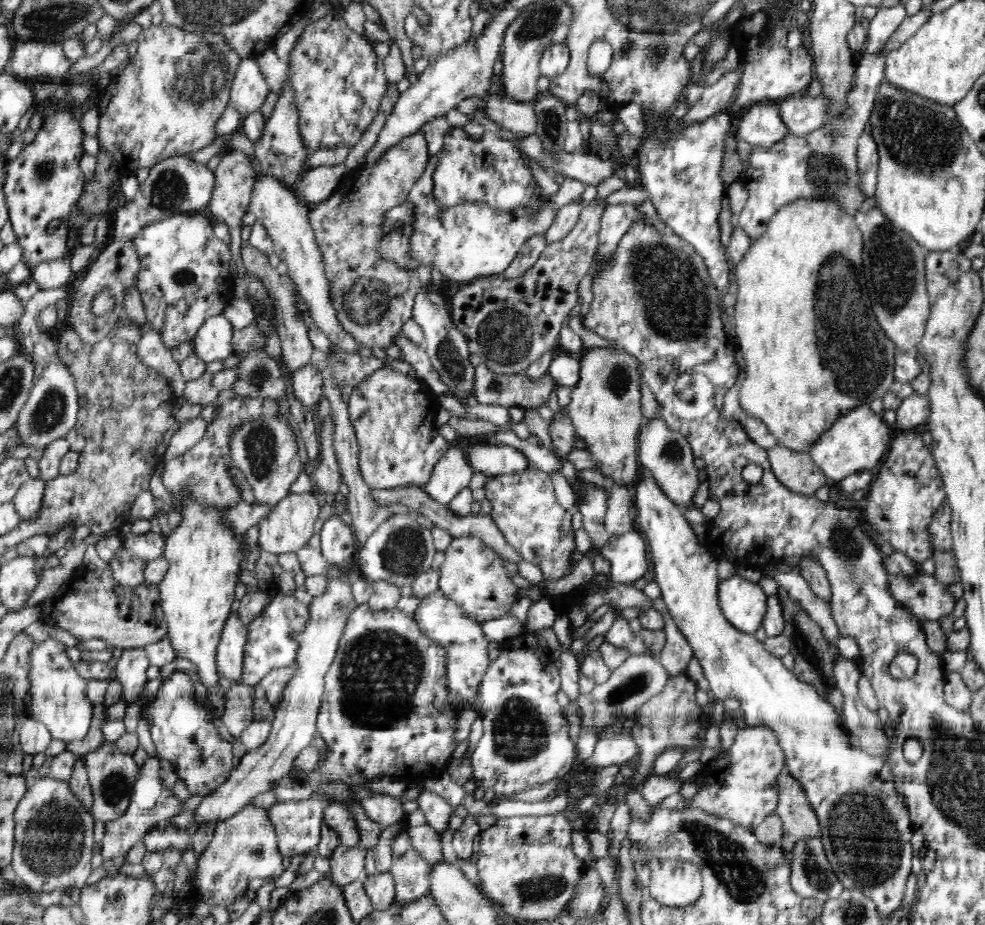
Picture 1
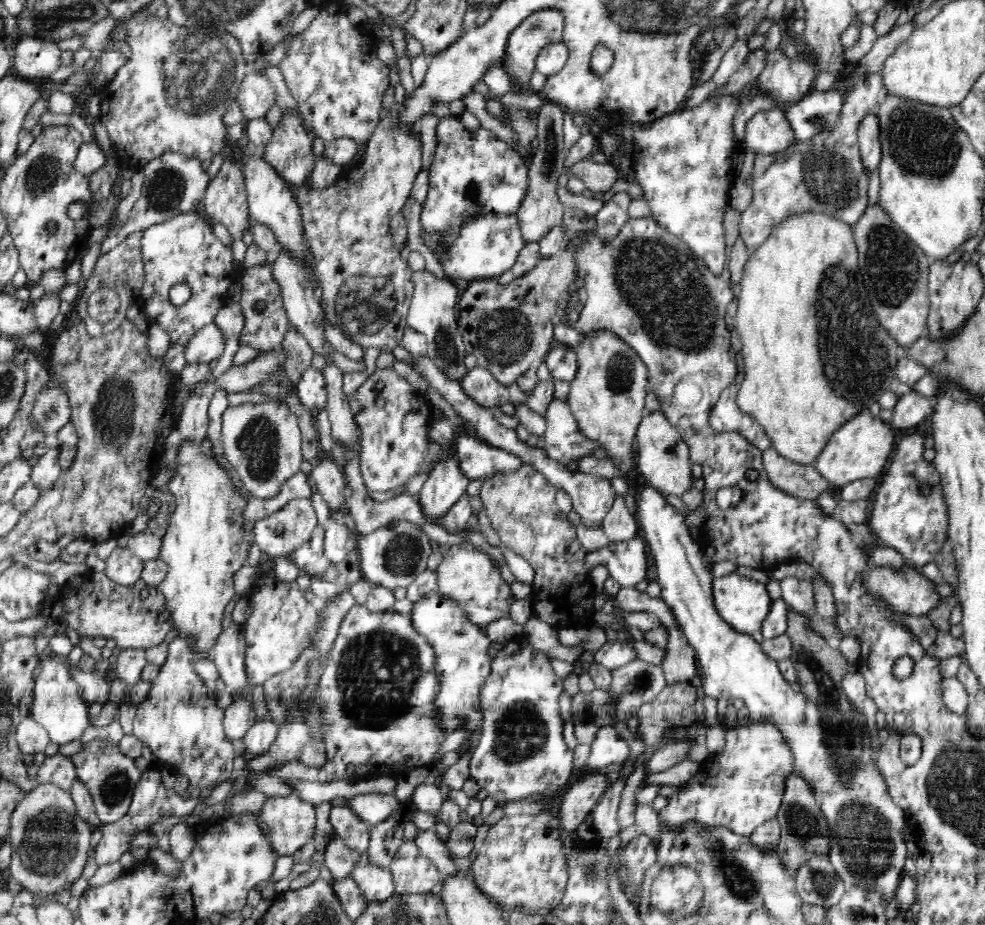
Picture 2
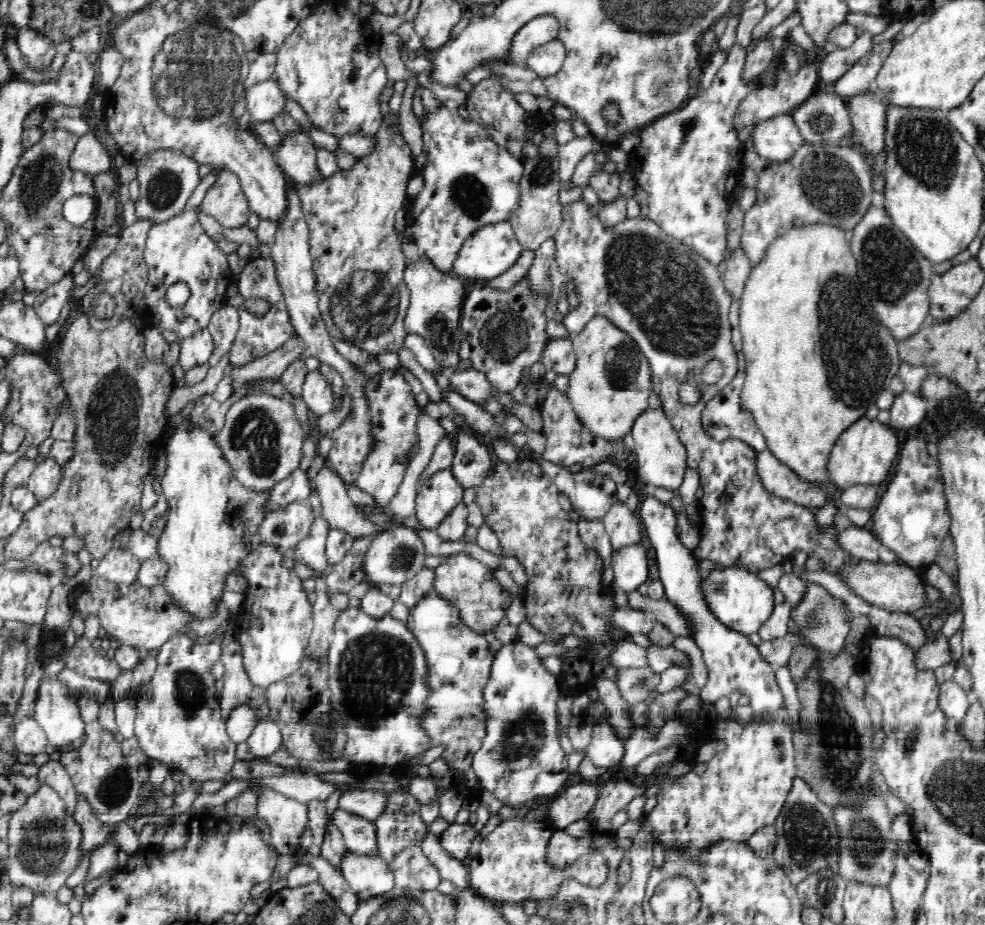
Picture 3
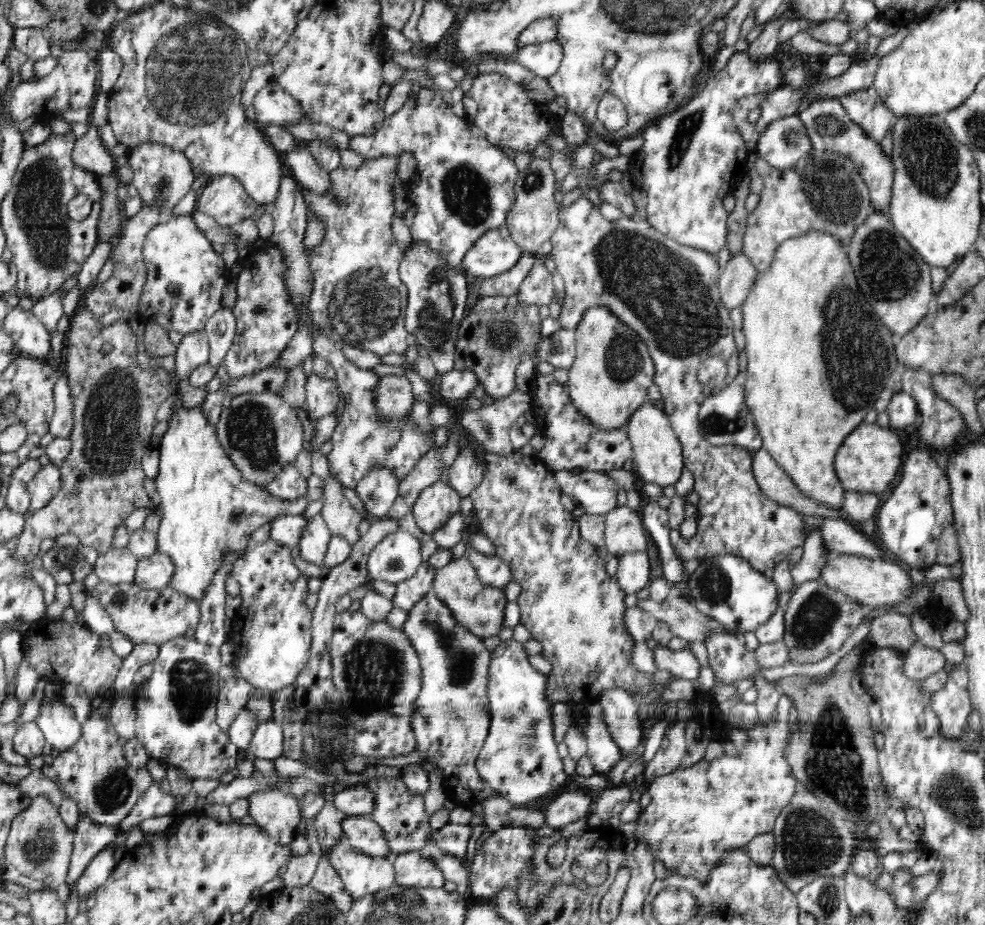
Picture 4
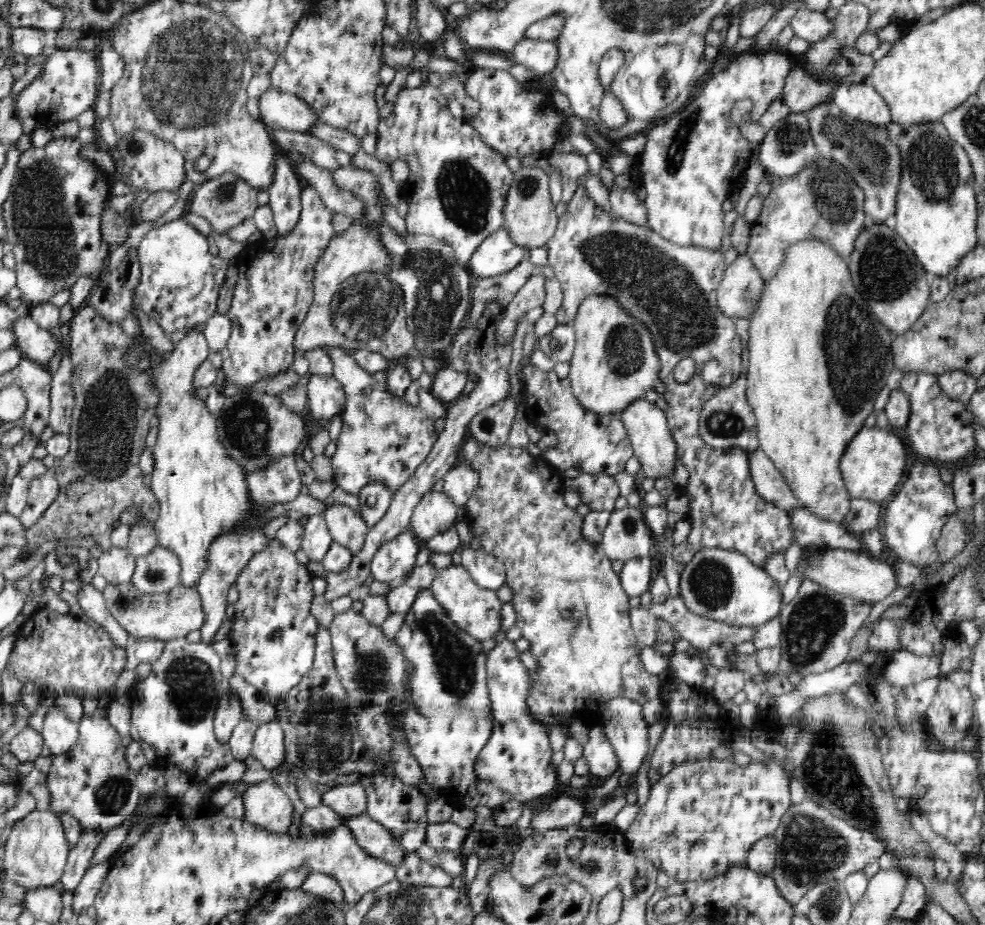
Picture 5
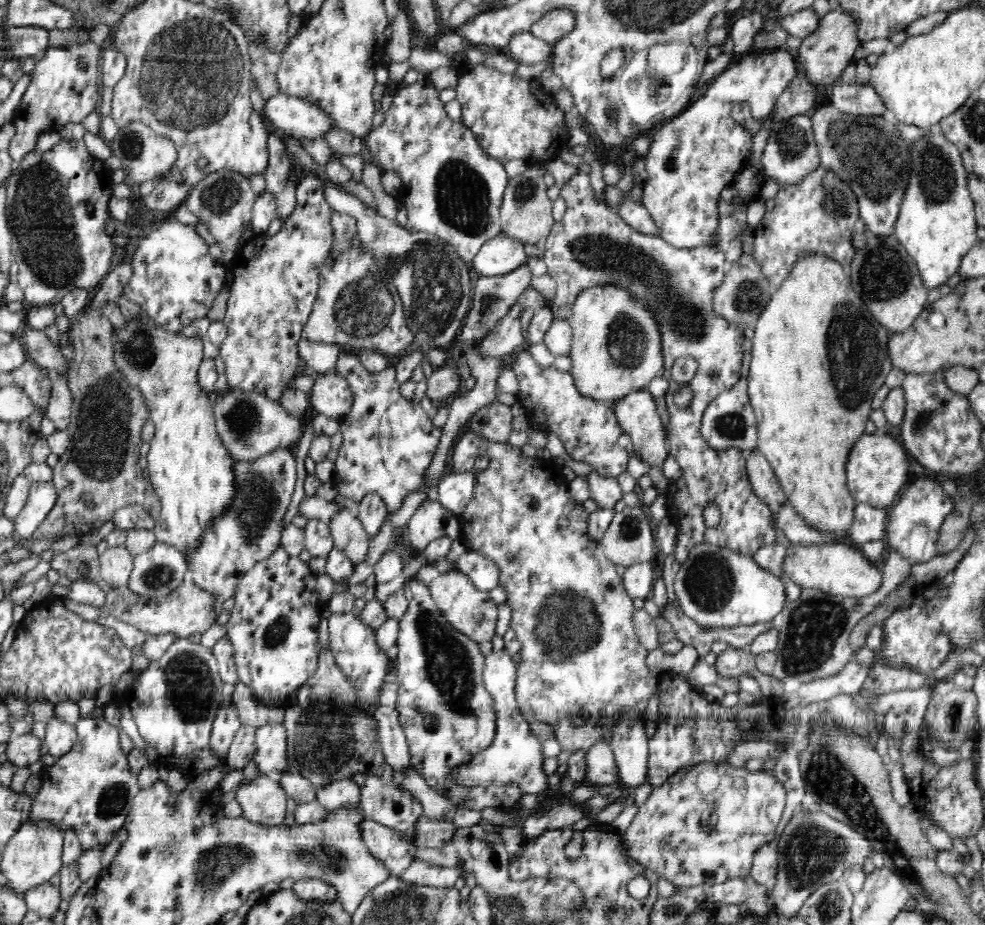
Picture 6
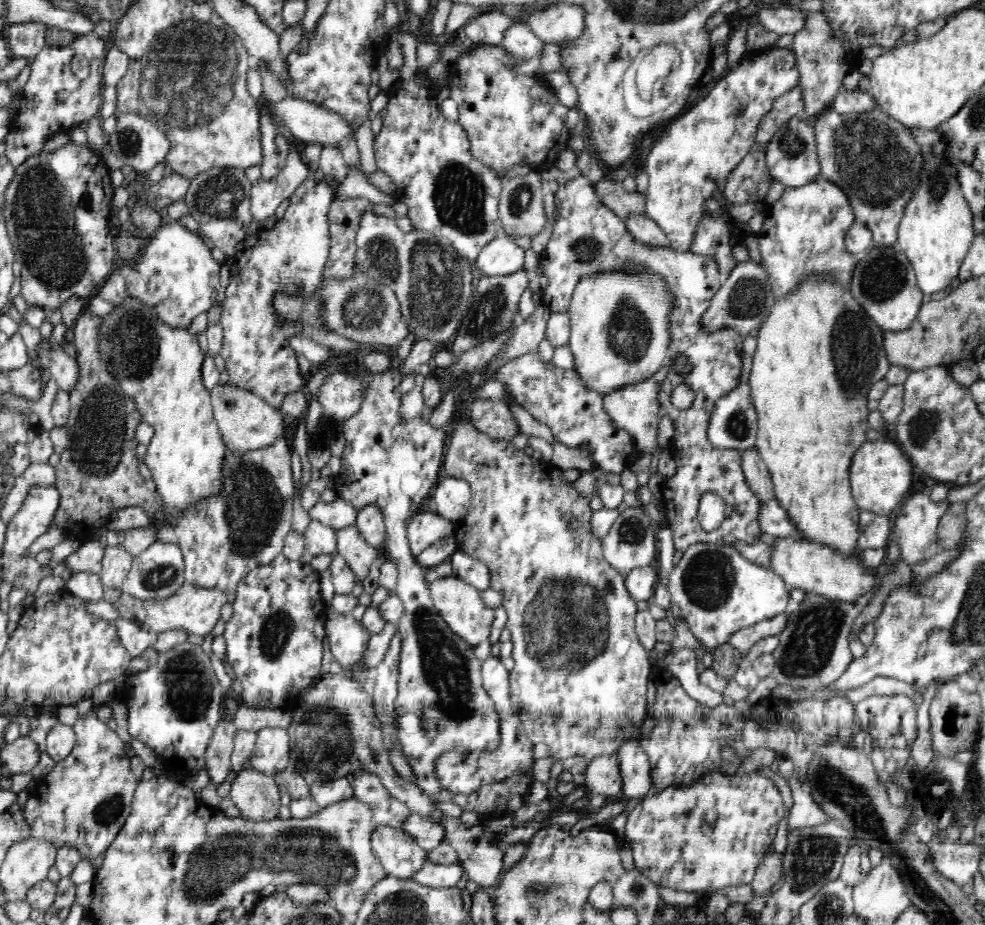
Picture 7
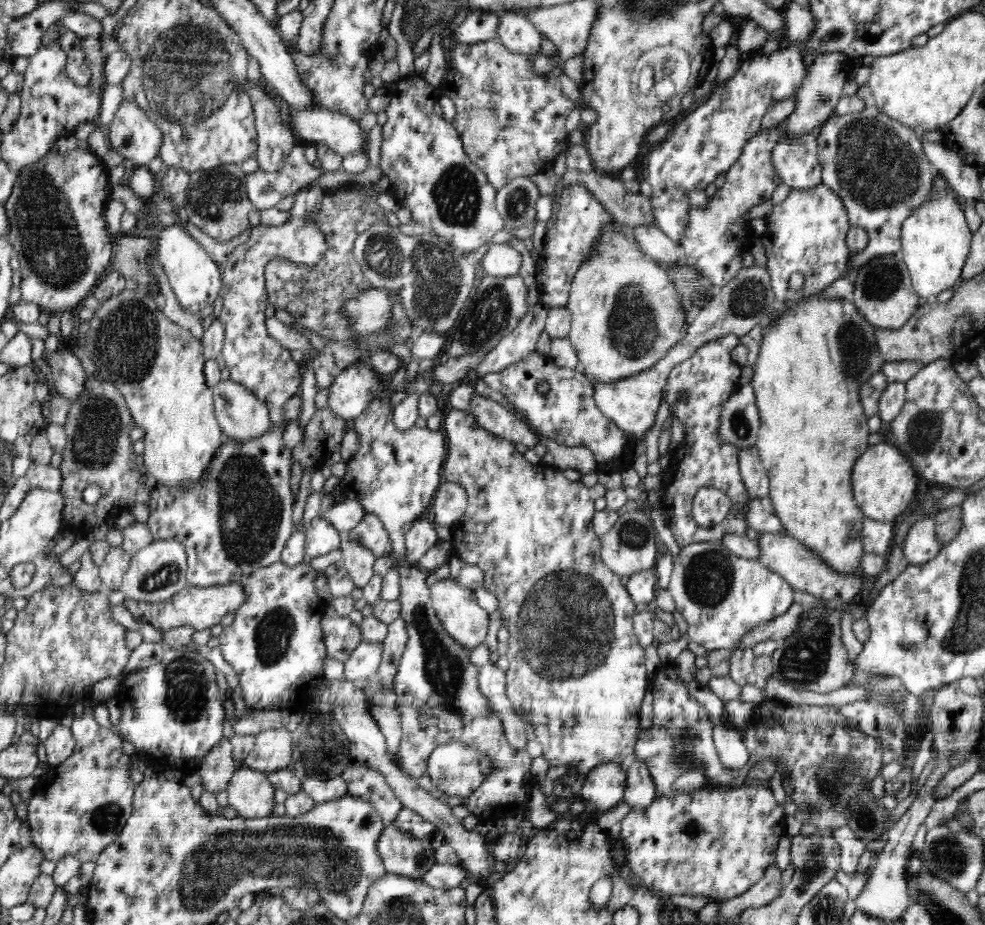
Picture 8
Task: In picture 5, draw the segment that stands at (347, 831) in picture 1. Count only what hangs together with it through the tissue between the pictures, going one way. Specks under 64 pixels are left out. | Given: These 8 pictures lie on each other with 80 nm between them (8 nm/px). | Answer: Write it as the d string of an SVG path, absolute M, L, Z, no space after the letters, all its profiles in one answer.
M367 814L352 816L345 820L356 843L375 859L381 859L395 868L407 856L407 852L392 831L372 820Z

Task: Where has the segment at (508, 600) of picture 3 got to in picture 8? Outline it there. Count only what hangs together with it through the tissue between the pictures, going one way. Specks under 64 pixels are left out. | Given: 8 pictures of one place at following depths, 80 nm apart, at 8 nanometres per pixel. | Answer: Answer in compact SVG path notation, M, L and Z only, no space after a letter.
M450 577L434 582L429 587L429 591L436 616L441 620L442 626L450 636L454 637L454 640L466 648L466 651L470 652L485 642L489 627L489 614L478 605L474 590L464 588Z

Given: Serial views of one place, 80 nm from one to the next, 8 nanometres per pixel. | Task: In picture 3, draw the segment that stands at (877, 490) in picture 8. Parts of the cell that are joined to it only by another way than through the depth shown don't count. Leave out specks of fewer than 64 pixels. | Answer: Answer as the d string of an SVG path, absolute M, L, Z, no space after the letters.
M860 417L840 434L838 441L827 454L823 470L827 478L842 489L850 488L854 484L880 486L885 482L886 476L890 476L890 466L894 464L895 456L898 456L899 445L898 436L890 426L881 424L877 419Z

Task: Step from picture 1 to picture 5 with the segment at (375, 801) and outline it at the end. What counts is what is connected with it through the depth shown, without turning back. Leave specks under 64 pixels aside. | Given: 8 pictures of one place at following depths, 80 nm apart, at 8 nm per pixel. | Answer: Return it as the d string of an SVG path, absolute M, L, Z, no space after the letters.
M341 783L321 795L321 802L345 818L365 814L366 791L360 783Z

